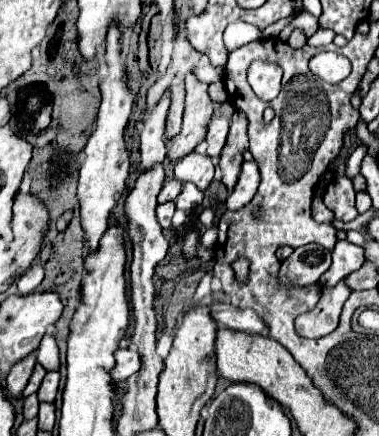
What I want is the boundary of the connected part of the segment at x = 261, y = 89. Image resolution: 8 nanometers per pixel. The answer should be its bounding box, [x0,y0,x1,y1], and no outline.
[247,60,283,102]

